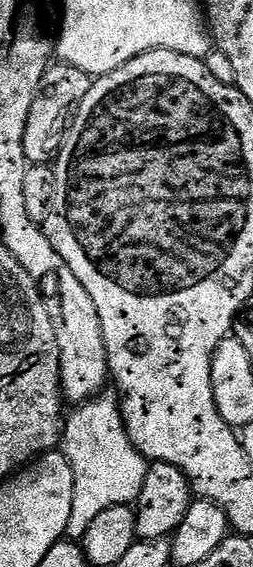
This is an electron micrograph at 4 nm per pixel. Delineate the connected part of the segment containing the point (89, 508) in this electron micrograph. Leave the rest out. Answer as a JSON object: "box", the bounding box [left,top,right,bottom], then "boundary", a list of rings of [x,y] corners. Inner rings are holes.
{"box":[62,395,148,539],"boundary":[[[101,395],[83,402],[77,409],[80,410],[64,422],[62,442],[62,452],[67,455],[74,471],[74,503],[70,507],[67,531],[67,536],[72,539],[82,539],[86,535],[86,527],[90,527],[102,511],[115,505],[132,505],[148,474],[145,457],[128,438],[124,415],[117,402],[115,405],[108,395]]]}

